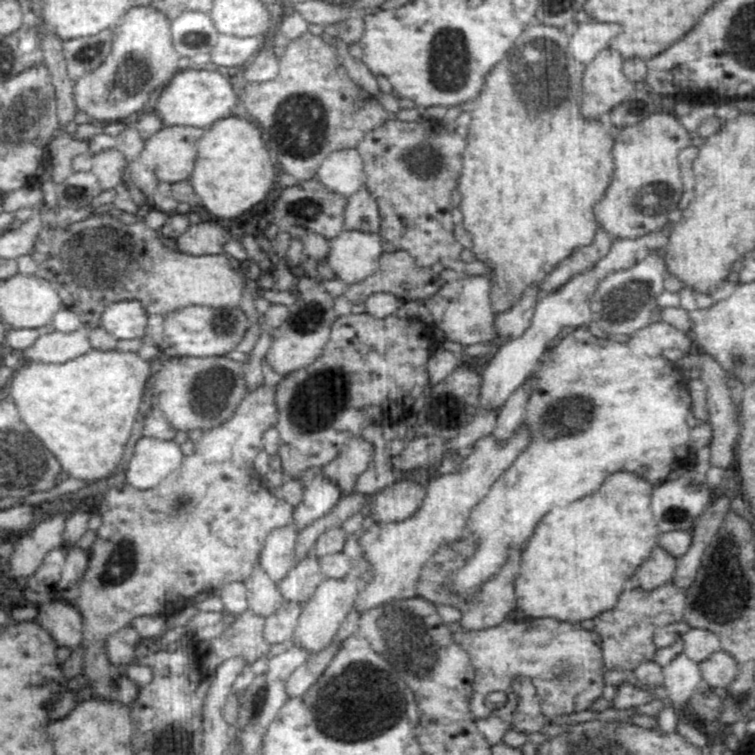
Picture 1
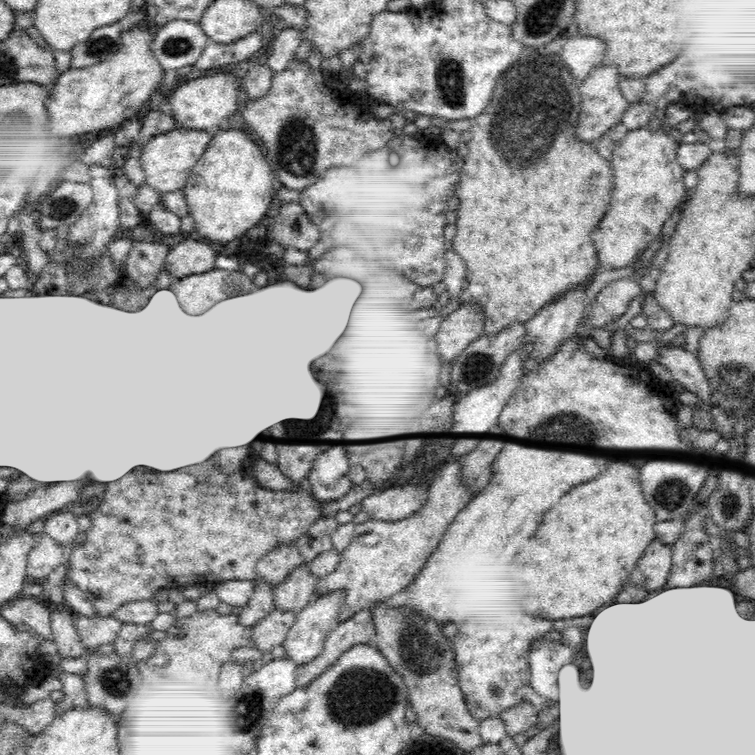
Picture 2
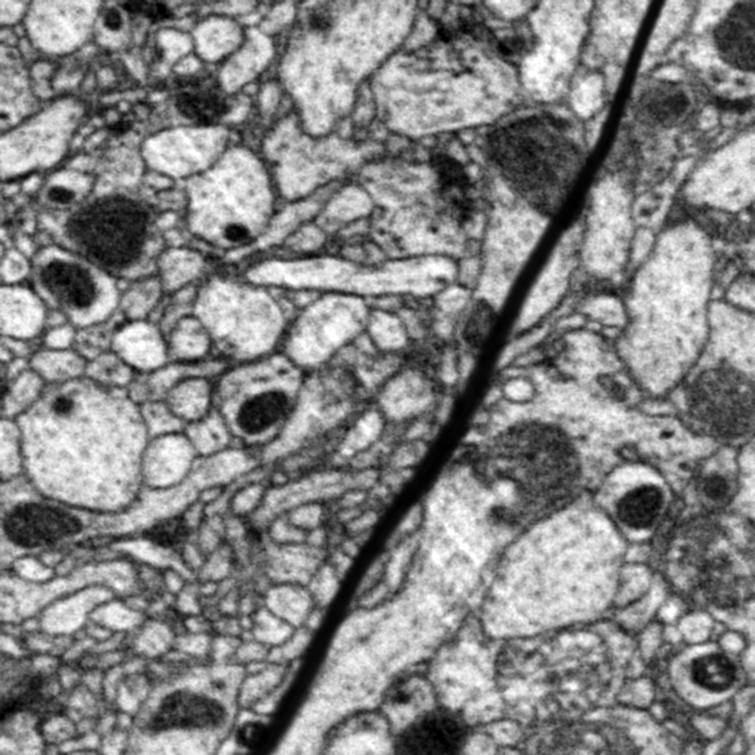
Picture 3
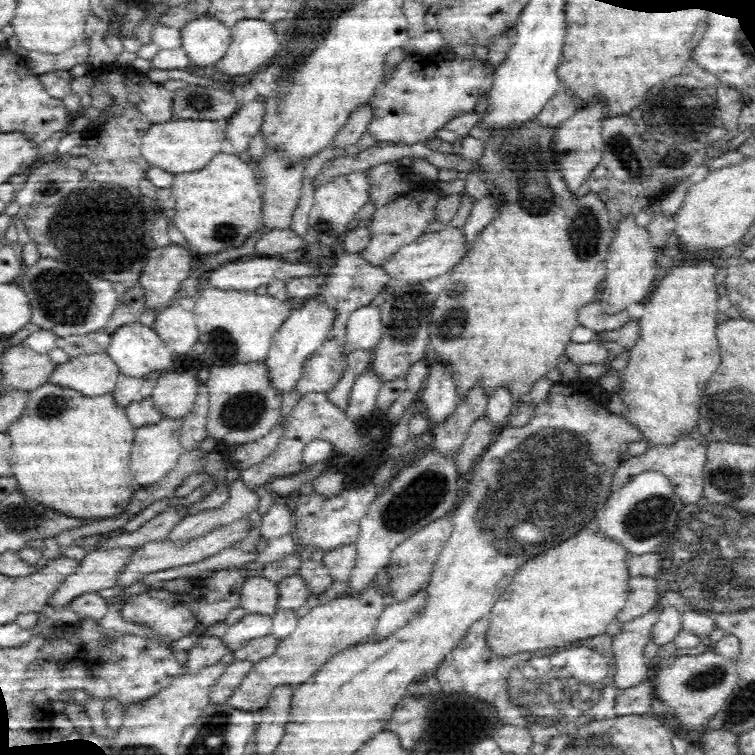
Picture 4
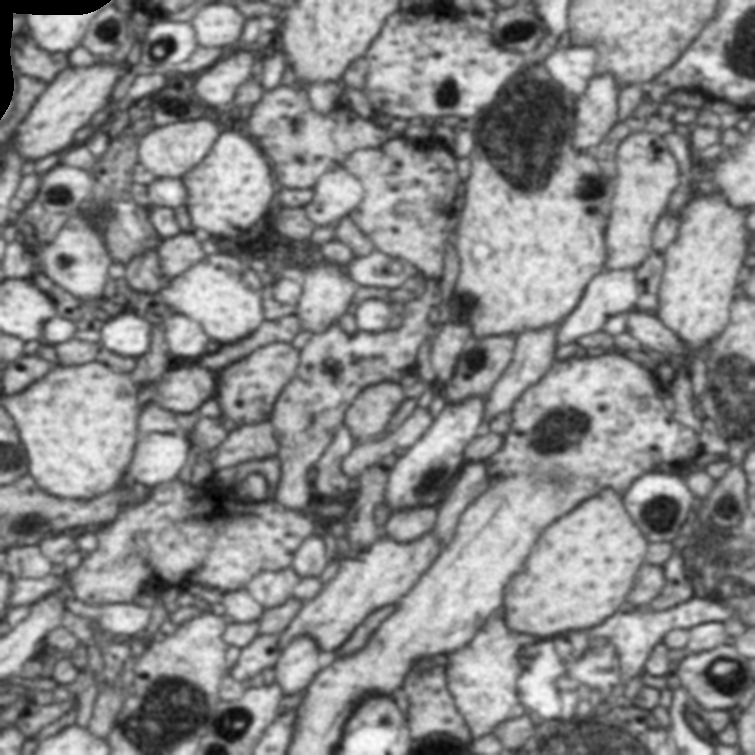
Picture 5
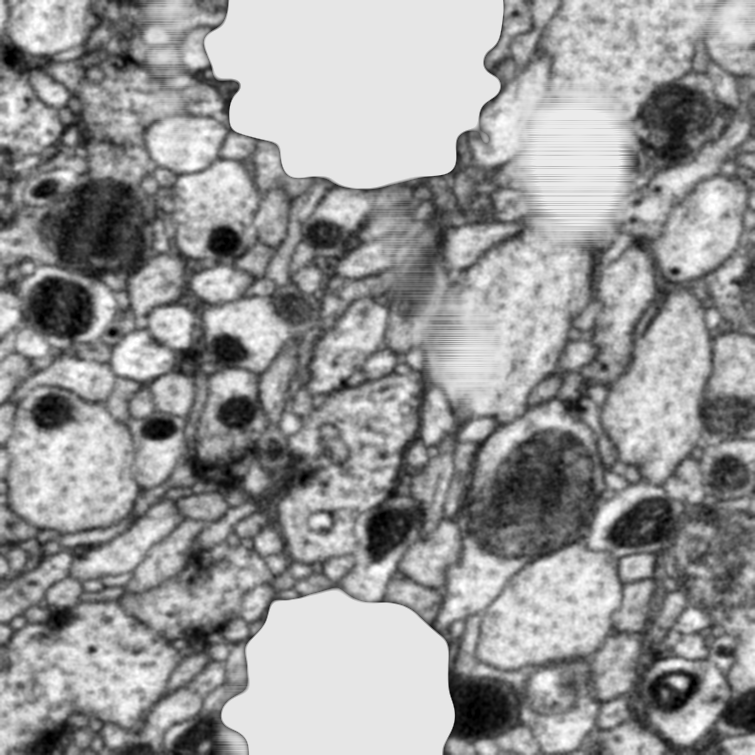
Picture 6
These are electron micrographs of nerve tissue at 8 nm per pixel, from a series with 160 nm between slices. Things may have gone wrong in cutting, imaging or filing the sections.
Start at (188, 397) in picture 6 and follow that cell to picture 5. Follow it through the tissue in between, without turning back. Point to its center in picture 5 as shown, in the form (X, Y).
(184, 390)

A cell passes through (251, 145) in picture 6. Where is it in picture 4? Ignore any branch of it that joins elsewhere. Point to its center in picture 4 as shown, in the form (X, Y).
(240, 129)

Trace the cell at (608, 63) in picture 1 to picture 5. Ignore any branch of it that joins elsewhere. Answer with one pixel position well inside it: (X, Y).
(596, 112)

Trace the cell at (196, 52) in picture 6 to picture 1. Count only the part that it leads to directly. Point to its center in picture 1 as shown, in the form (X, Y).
(237, 13)

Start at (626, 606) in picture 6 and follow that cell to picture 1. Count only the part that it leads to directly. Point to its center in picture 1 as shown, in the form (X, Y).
(660, 569)

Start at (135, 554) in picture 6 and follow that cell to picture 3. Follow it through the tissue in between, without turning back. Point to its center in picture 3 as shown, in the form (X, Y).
(64, 617)

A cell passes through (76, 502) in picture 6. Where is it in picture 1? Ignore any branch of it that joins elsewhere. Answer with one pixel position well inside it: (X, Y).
(84, 410)

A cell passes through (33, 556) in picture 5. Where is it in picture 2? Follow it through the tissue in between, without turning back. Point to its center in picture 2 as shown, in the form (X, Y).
(48, 555)

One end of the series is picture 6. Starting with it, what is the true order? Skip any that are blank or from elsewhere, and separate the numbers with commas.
6, 4, 3, 5, 2, 1

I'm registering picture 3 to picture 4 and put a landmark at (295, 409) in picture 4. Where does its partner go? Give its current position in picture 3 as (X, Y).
(309, 416)

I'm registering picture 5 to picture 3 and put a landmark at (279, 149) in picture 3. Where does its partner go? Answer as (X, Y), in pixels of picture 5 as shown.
(271, 145)

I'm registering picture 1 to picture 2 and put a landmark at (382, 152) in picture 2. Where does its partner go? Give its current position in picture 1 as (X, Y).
(383, 146)

